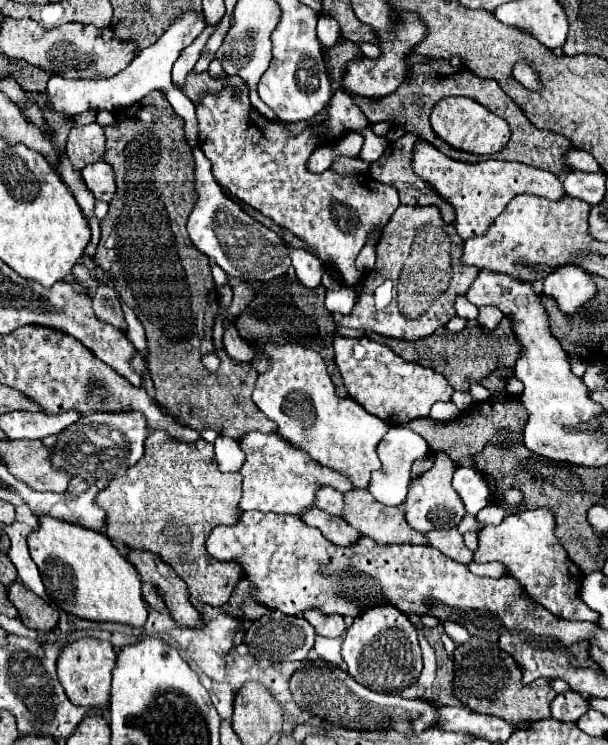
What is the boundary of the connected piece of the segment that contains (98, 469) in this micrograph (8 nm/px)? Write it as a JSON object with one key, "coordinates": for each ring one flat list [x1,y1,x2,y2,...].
{"coordinates":[[139,412,87,414,59,434,57,448,53,450,53,466,87,482,113,480,123,476,125,470,137,464,137,460,145,454,145,438,147,418]]}

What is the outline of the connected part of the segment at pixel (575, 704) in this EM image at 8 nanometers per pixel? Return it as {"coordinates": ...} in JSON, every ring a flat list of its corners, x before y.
{"coordinates":[[573,690,559,694,551,702,551,718,559,722,577,722,587,710,589,710,587,700,579,692,573,692]]}

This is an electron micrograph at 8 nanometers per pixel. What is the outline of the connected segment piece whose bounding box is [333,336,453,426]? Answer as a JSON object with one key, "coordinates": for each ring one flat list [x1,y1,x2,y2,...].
{"coordinates":[[337,336,333,340,333,346,335,362,341,370,349,396,389,426,403,426,415,418,425,418,429,416,429,410,435,402,451,400,453,388,441,374,437,374,431,368,405,362,385,344,379,344,369,338,351,340]]}

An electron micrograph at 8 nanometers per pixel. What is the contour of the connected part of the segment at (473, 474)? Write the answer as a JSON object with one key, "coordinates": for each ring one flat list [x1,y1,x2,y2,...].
{"coordinates":[[457,468,453,474,453,488,461,496,469,514,477,514,481,508,489,504,489,484,479,470]]}

